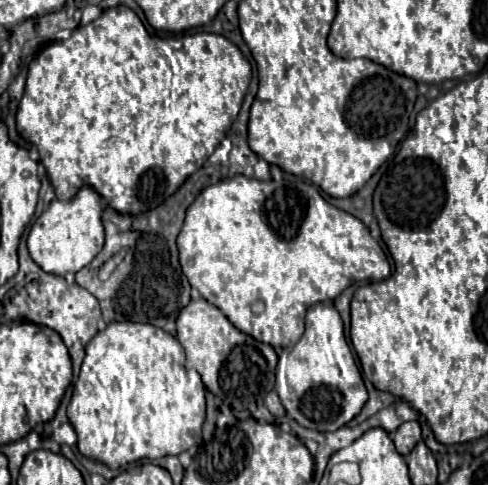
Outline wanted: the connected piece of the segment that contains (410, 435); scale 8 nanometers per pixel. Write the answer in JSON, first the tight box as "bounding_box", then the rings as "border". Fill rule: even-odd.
{"bounding_box":[393,421,421,457],"border":[[[407,421],[401,423],[401,427],[393,433],[393,443],[397,447],[397,451],[407,457],[407,453],[411,453],[411,449],[421,441],[421,427],[417,421]]]}

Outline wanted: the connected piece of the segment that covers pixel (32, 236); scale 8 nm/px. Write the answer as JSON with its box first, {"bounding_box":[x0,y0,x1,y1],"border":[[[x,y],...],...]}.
{"bounding_box":[27,187,105,277],"border":[[[83,187],[71,201],[53,201],[41,213],[29,231],[27,247],[31,259],[45,273],[63,277],[65,273],[77,273],[89,265],[101,251],[103,239],[105,231],[101,223],[101,197],[91,187]]]}

